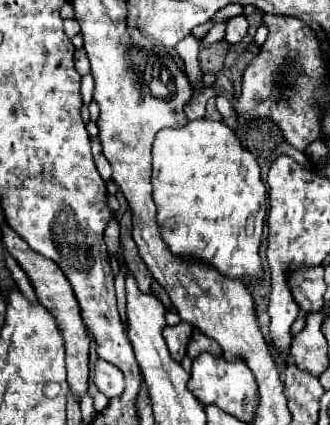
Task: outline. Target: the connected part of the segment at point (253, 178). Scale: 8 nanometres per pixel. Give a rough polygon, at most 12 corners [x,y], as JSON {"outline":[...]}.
{"outline":[[223,122],[153,144],[169,250],[263,278],[267,196]]}

